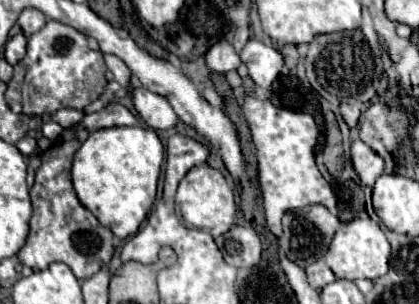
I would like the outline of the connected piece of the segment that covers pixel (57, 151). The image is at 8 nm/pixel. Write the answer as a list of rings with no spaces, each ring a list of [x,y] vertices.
[[[55,141],[41,155],[41,165],[35,171],[35,185],[31,187],[31,203],[33,215],[29,221],[29,237],[25,245],[19,249],[17,257],[23,265],[29,265],[33,271],[45,269],[53,261],[61,261],[71,267],[77,279],[89,279],[107,263],[115,253],[113,239],[109,227],[101,225],[97,217],[87,211],[75,195],[71,183],[71,161],[75,151],[79,149],[79,141]]]

